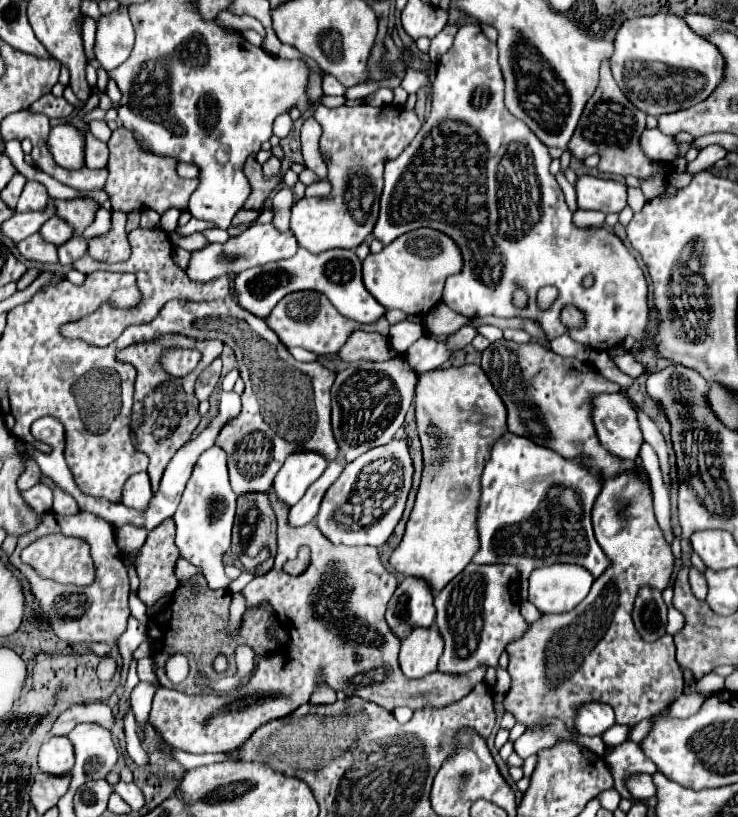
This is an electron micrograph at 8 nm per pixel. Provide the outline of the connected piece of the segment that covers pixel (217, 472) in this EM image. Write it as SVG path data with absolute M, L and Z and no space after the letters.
M220 446L208 448L196 462L192 478L182 494L178 510L174 514L176 522L176 546L180 548L180 556L202 568L204 578L210 588L230 588L230 578L224 574L222 556L230 548L232 524L236 514L236 494L228 482L226 470L226 452Z

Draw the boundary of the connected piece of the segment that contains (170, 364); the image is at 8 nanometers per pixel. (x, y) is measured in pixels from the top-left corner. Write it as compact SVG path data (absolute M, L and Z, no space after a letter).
M168 348L164 354L160 354L160 364L164 372L168 372L172 378L180 378L190 374L196 368L201 353L190 348Z

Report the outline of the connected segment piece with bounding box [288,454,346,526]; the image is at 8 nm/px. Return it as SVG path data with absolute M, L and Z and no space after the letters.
M338 454L336 460L332 460L328 464L324 474L306 490L302 500L290 508L290 516L288 516L290 526L304 526L316 518L316 512L320 508L320 500L324 498L324 492L328 490L328 486L332 486L336 476L340 476L340 472L344 470L344 464L346 464L346 460L342 454Z

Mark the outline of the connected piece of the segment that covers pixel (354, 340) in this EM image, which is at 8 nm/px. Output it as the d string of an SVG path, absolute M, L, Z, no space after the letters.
M362 330L354 332L338 352L338 358L348 364L360 362L360 360L384 362L396 356L400 356L400 352L392 350L392 344L386 336L376 332L362 332Z

